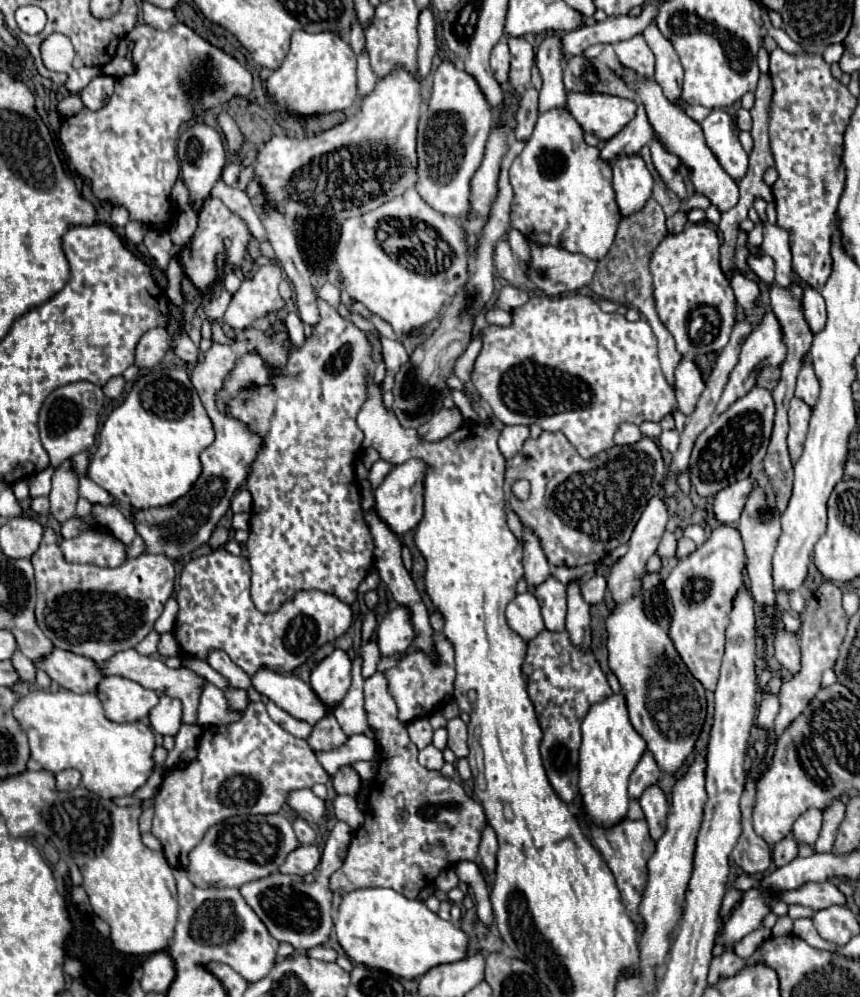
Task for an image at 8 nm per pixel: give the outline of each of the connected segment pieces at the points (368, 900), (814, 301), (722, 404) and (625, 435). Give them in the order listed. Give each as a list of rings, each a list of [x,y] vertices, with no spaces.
[[[384,887],[354,889],[346,893],[338,907],[334,931],[344,953],[354,963],[384,969],[404,979],[418,979],[436,965],[458,961],[468,947],[468,935],[432,913],[424,901],[410,901],[394,889]]]
[[[814,287],[804,289],[804,313],[806,313],[806,321],[812,329],[812,333],[818,333],[820,329],[824,329],[826,307],[824,307],[824,299],[822,299],[820,291]]]
[[[766,313],[766,317],[762,319],[762,323],[748,335],[746,343],[742,345],[742,351],[740,351],[740,361],[738,365],[732,369],[730,377],[728,377],[728,383],[724,387],[724,393],[716,405],[716,415],[718,413],[724,413],[734,401],[738,401],[740,397],[744,397],[754,385],[756,385],[756,377],[760,373],[760,369],[764,367],[778,367],[786,357],[786,349],[784,349],[784,343],[782,343],[782,331],[780,331],[780,325],[774,317],[774,313]]]
[[[622,423],[614,435],[616,445],[630,445],[630,443],[636,443],[640,439],[642,439],[642,433],[640,433],[638,425],[634,425],[634,423]]]

